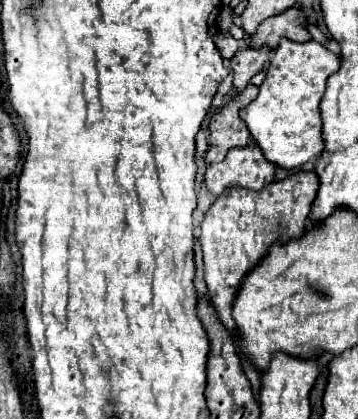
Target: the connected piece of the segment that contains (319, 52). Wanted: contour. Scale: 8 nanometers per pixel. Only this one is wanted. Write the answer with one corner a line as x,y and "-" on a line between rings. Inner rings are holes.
281,39
273,59
269,61
267,77
259,87
257,99
241,109
241,119
247,123
247,129
269,161
285,169
295,169
323,151
325,141
319,103
323,99
327,79
335,71
339,71
339,57
321,43
295,43

